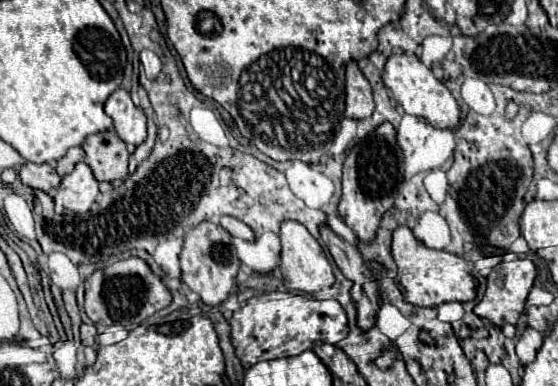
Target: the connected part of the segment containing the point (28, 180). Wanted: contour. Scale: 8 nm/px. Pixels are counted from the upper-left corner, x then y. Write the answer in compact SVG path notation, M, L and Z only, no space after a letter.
M27 162L21 168L19 178L25 186L35 188L35 190L43 190L43 192L51 192L61 182L59 174L55 172L55 168L51 164L31 164L31 162Z

